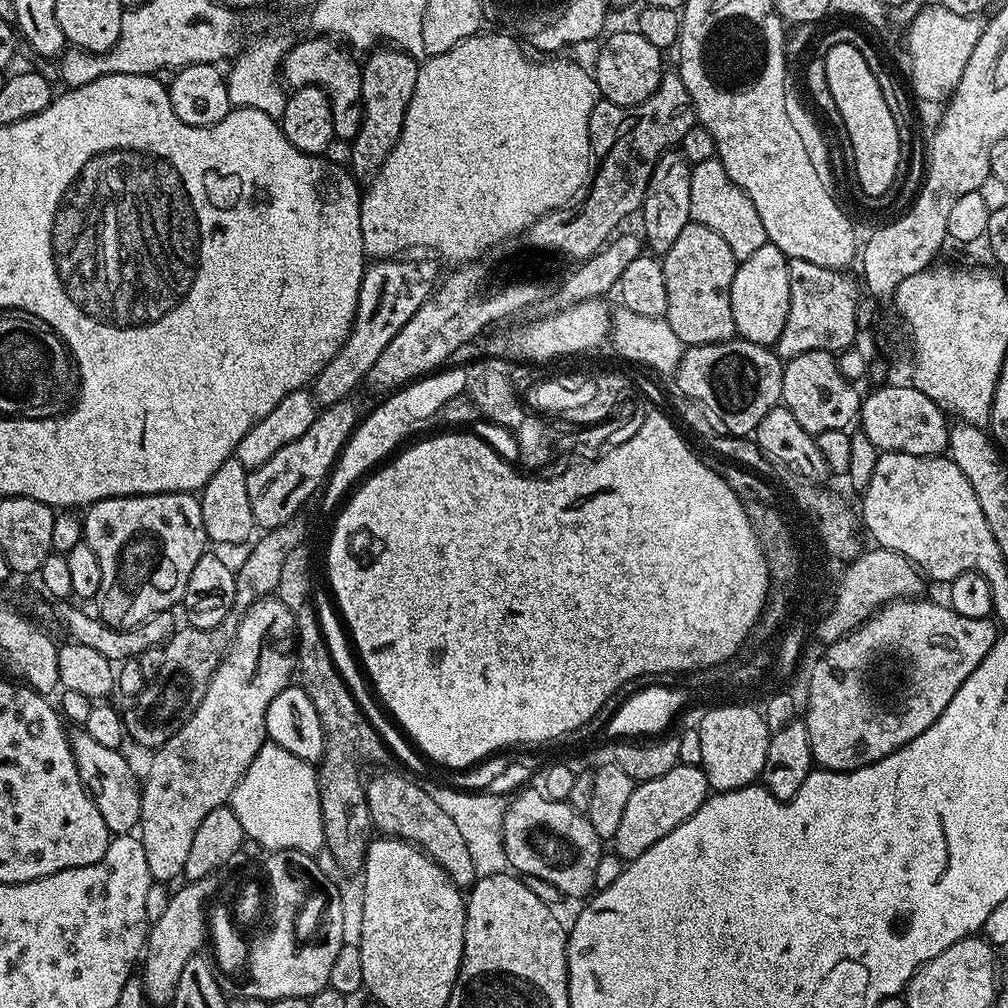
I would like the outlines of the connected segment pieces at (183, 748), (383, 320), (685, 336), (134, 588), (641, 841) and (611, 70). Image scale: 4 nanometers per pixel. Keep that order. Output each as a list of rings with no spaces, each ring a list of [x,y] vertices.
[[[221,660],[206,686],[206,694],[198,710],[194,710],[192,717],[161,748],[151,753],[152,765],[148,768],[148,777],[142,780],[138,835],[142,850],[146,850],[146,866],[150,866],[153,881],[168,882],[171,876],[183,877],[190,845],[194,842],[198,826],[202,826],[202,818],[206,818],[210,810],[225,807],[231,801],[232,791],[238,786],[242,774],[246,774],[250,762],[254,762],[258,750],[266,743],[266,710],[270,702],[278,698],[280,691],[290,684],[286,673],[269,668],[258,666],[258,670],[250,674],[252,680],[246,686],[246,674],[236,674],[236,664],[232,660]]]
[[[380,258],[365,267],[350,334],[310,385],[317,405],[327,406],[349,399],[353,395],[351,392],[367,381],[370,366],[374,366],[382,350],[390,346],[390,338],[394,338],[394,334],[414,318],[418,306],[422,306],[437,287],[435,259],[404,259],[408,258]]]
[[[690,222],[662,257],[662,263],[666,274],[664,316],[681,342],[691,346],[733,339],[737,331],[730,310],[730,286],[734,282],[737,260],[721,234]]]
[[[163,492],[153,496],[115,496],[114,498],[106,498],[98,501],[97,504],[87,505],[82,519],[84,522],[84,540],[90,546],[90,550],[94,550],[94,555],[98,557],[98,566],[102,566],[102,586],[98,597],[98,605],[100,604],[98,615],[101,620],[105,620],[112,628],[133,628],[142,622],[146,622],[154,614],[175,609],[175,604],[177,607],[183,601],[186,582],[190,582],[190,573],[194,571],[198,558],[202,558],[206,554],[204,544],[207,545],[209,543],[206,530],[202,526],[200,501],[193,493]]]
[[[678,763],[674,770],[666,770],[662,778],[641,780],[633,787],[630,802],[622,812],[622,822],[614,837],[615,855],[631,862],[636,860],[654,842],[658,842],[667,832],[674,830],[686,818],[690,818],[704,805],[710,789],[703,768]]]
[[[635,30],[605,35],[599,45],[597,64],[594,69],[596,91],[603,99],[620,107],[634,108],[646,102],[658,90],[666,71],[662,50],[646,42],[642,34]]]

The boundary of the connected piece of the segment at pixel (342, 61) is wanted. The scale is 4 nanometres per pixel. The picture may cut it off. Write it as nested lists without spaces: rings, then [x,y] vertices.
[[[323,34],[309,35],[309,40],[300,40],[284,53],[282,80],[289,89],[295,90],[314,86],[328,95],[330,114],[334,118],[334,137],[337,141],[350,142],[362,126],[364,111],[360,95],[362,94],[361,65],[356,64],[357,57],[341,41]]]

